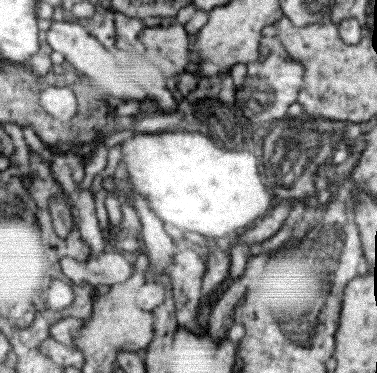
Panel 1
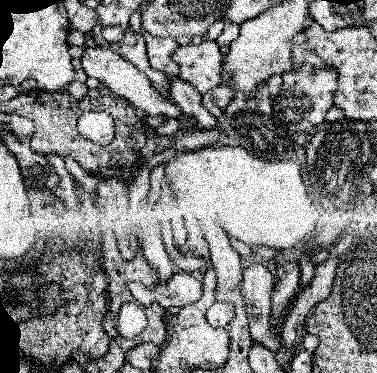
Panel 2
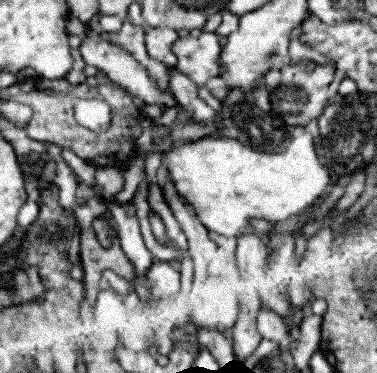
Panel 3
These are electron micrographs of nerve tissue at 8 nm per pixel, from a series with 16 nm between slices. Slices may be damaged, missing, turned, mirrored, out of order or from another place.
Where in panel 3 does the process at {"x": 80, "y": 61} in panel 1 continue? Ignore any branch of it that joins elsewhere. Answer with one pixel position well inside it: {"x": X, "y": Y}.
{"x": 124, "y": 70}

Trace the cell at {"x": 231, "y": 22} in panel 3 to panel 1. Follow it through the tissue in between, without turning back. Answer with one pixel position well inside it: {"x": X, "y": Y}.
{"x": 200, "y": 20}

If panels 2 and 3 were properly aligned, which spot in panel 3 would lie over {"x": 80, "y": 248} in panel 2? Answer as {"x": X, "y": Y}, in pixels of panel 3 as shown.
{"x": 58, "y": 238}

